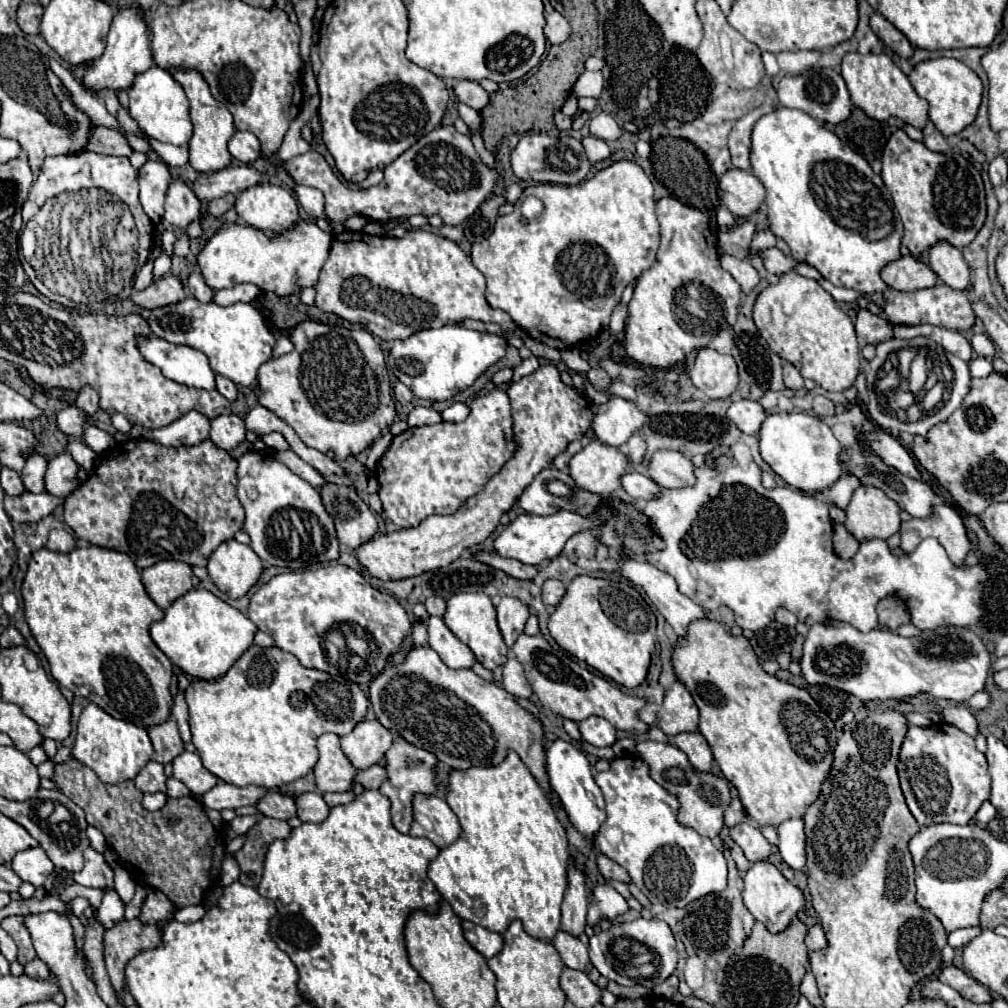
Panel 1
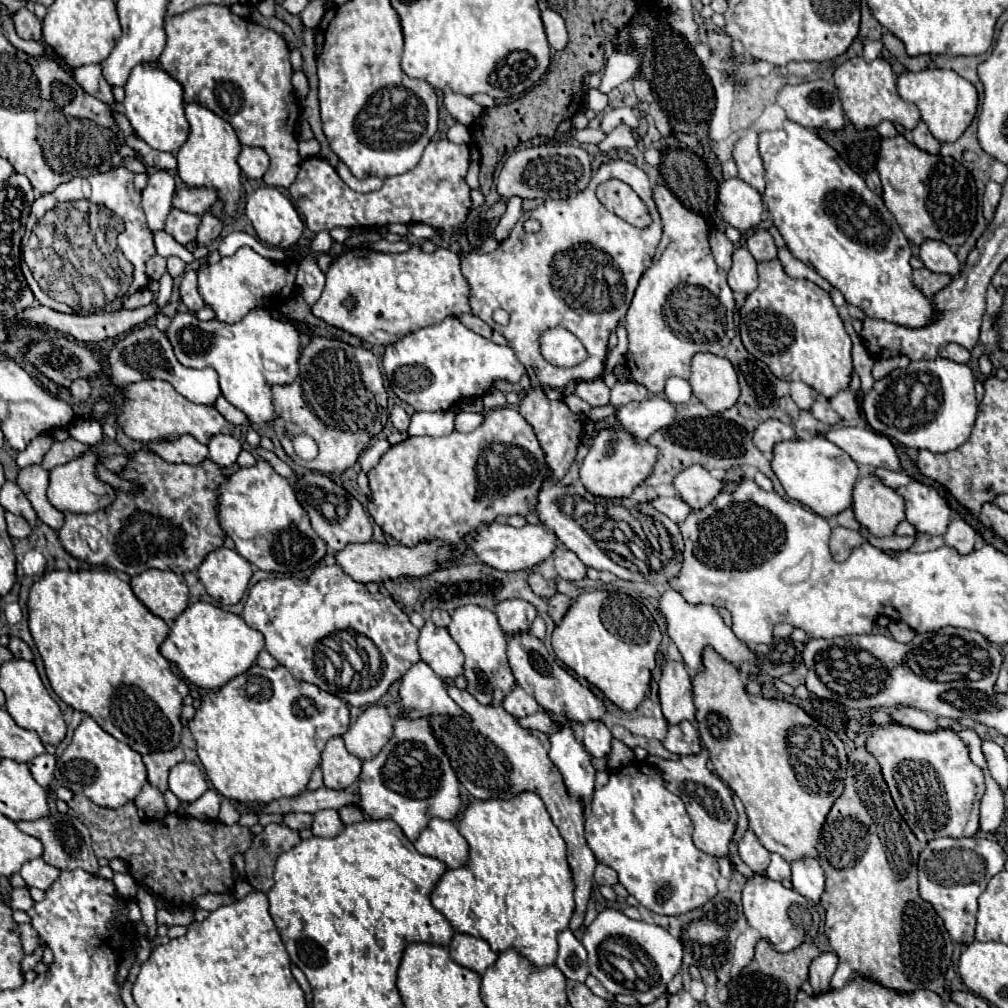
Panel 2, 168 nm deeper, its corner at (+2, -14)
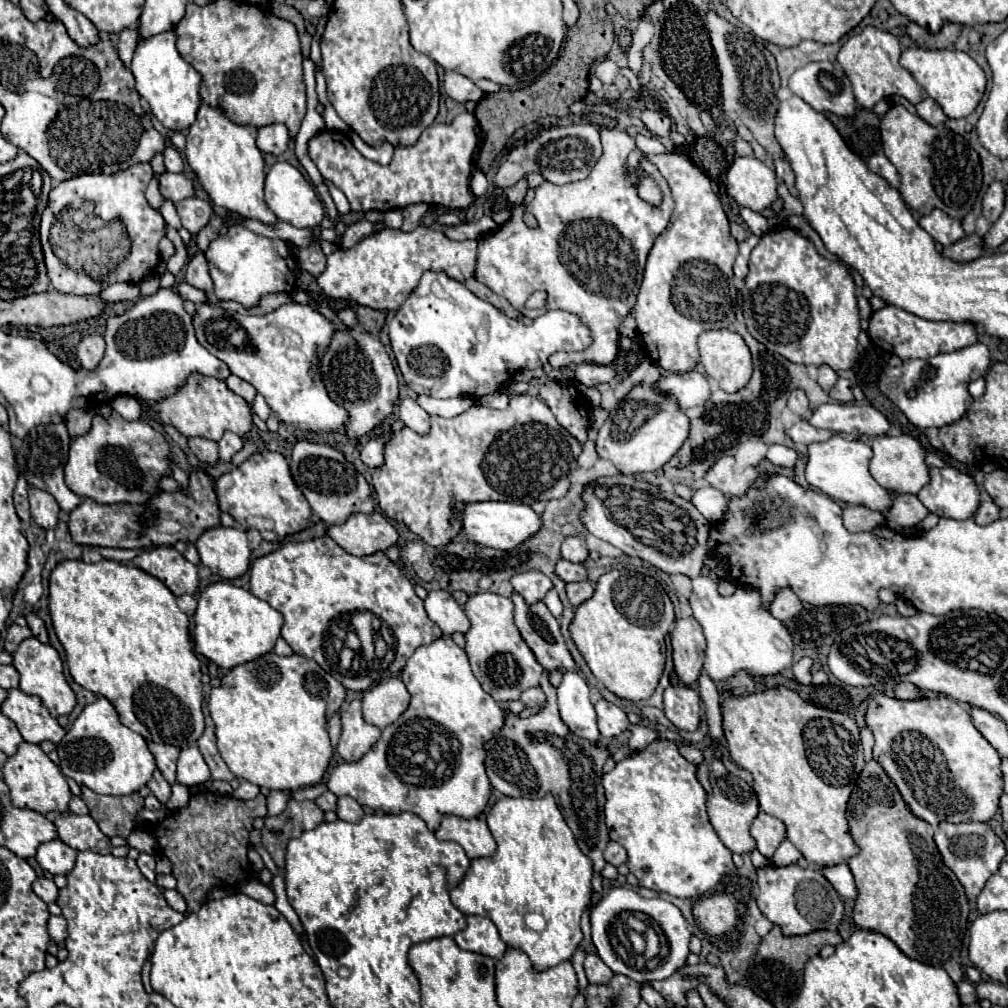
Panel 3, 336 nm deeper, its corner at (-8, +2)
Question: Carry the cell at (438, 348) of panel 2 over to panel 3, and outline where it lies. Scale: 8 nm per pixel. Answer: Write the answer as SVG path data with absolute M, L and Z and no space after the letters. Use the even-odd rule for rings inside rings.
M443 272L423 274L415 292L393 316L389 324L389 338L399 370L405 382L417 394L427 394L433 398L471 396L473 400L497 392L521 370L533 370L537 366L543 366L553 352L581 352L587 350L593 342L589 326L577 314L565 310L549 310L543 316L535 318L533 324L525 326L513 318L507 318L485 300L479 300L475 294L467 292L465 284L447 278Z

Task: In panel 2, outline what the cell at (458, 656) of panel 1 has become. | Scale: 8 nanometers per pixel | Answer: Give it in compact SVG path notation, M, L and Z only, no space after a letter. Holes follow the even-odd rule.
M427 620L421 628L417 644L421 660L425 660L441 678L455 678L463 674L461 650L449 636L447 628L439 628L431 620Z

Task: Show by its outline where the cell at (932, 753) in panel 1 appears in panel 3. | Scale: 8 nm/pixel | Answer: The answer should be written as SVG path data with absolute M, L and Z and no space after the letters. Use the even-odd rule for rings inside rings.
M877 694L867 706L865 722L875 736L875 760L879 760L879 764L897 784L915 816L931 826L937 826L939 822L989 822L993 818L999 808L999 796L1003 794L1003 778L999 768L1001 756L975 728L971 714L959 702L945 696L905 702Z

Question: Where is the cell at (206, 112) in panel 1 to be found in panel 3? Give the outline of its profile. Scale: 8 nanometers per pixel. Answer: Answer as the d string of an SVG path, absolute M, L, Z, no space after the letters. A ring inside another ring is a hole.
M203 102L199 106L197 120L193 122L187 134L185 158L217 206L237 212L245 218L261 220L265 224L275 224L277 216L267 208L263 200L265 162L263 162L263 154L255 146L255 138L257 138L255 126L235 124L221 108Z

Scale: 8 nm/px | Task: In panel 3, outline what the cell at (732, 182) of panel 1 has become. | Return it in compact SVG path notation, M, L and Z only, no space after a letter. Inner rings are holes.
M755 156L735 158L725 180L727 194L753 212L763 212L777 200L775 172Z

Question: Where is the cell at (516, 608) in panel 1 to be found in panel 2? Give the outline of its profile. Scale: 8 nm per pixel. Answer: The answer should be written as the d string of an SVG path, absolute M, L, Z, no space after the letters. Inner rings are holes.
M513 598L513 600L503 600L497 604L495 614L499 618L499 624L503 628L503 632L507 636L513 636L517 632L525 632L529 630L531 622L537 616L537 610L533 608L533 604L529 604L527 600L521 598Z

